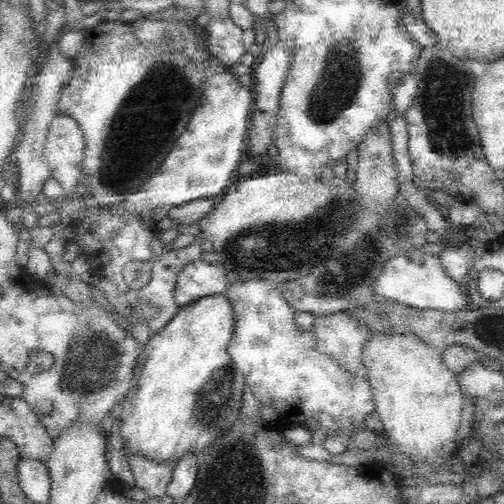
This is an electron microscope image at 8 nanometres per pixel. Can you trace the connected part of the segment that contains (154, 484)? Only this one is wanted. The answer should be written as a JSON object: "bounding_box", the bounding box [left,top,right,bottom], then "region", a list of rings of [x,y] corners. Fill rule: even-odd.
{"bounding_box":[125,450,173,499],"region":[[[125,450],[126,459],[132,473],[134,474],[135,485],[142,488],[150,497],[161,499],[167,494],[167,486],[172,480],[173,467],[168,464],[157,464],[144,456],[130,453]]]}

